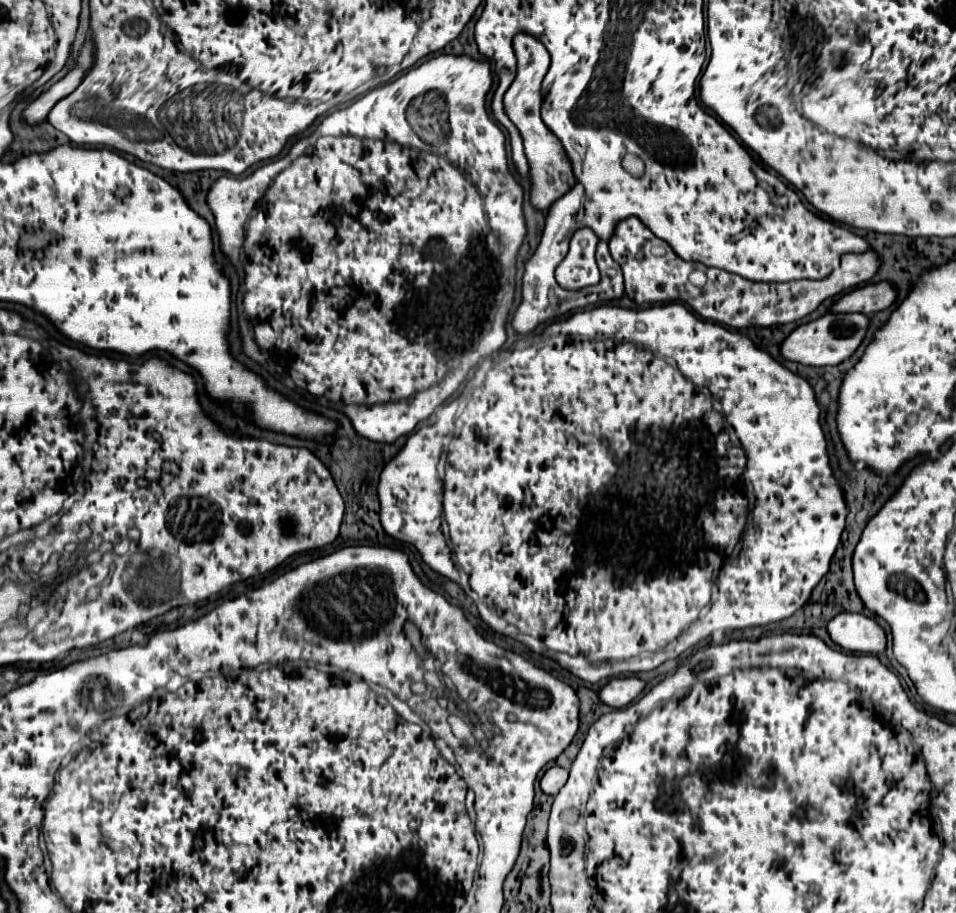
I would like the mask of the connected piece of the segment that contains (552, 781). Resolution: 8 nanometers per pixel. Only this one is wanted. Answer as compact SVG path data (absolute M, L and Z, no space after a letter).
M551 767L549 771L545 771L545 775L539 781L541 791L547 793L547 795L557 795L559 789L565 785L567 775L569 775L567 769L563 769L563 767Z

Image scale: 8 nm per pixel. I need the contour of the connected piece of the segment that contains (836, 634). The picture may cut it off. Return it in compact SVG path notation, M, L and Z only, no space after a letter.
M839 613L829 621L827 631L831 639L849 653L883 655L887 649L885 631L861 613Z

